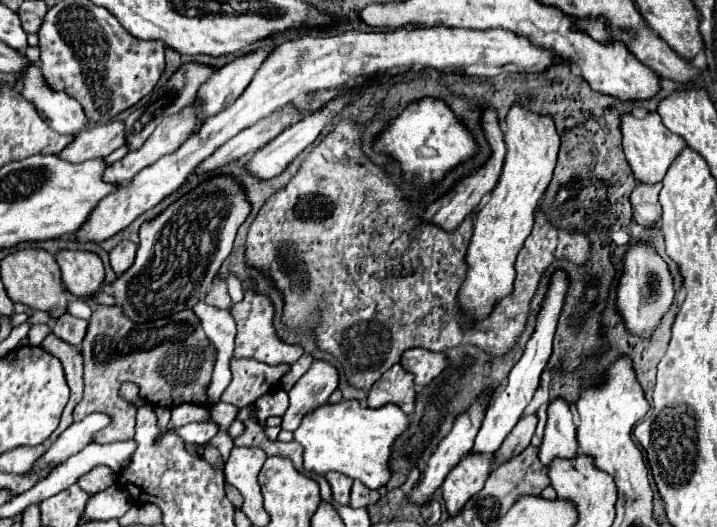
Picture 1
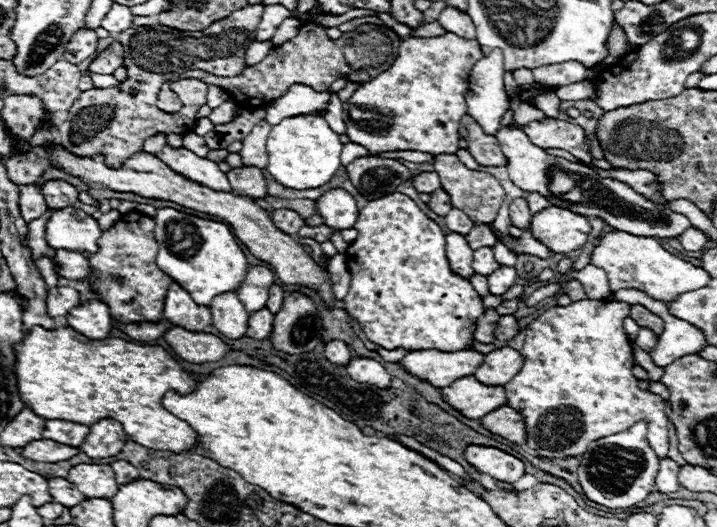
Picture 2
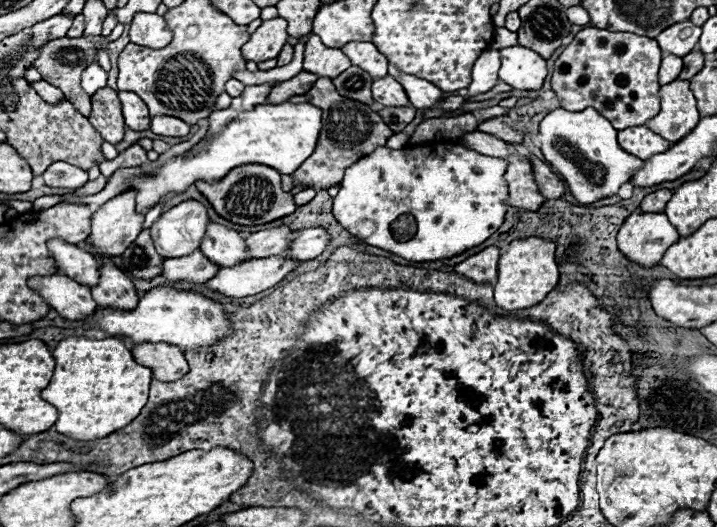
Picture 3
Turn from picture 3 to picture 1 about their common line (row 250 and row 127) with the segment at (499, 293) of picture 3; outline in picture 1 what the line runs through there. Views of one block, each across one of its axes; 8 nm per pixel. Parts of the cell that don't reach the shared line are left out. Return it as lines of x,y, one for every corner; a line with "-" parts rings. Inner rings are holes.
518,102
508,110
504,126
504,142
508,148
504,168
498,184
490,192
490,200
476,214
474,236
466,254
468,274
460,290
464,314
468,314
472,320
482,320
488,312
492,312
492,304
512,290
516,252
520,252
532,230
534,210
552,180
560,148
560,138
556,134
552,116
536,114

